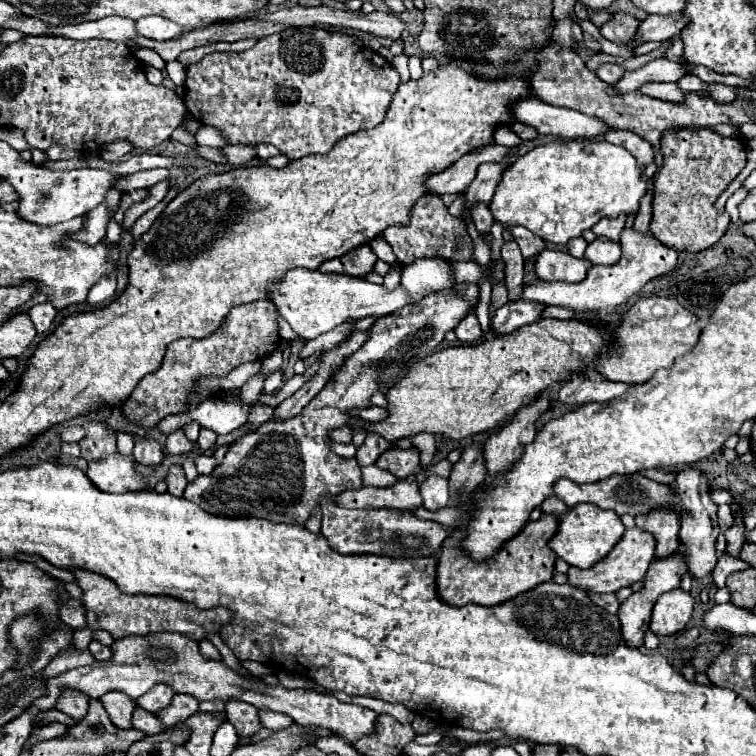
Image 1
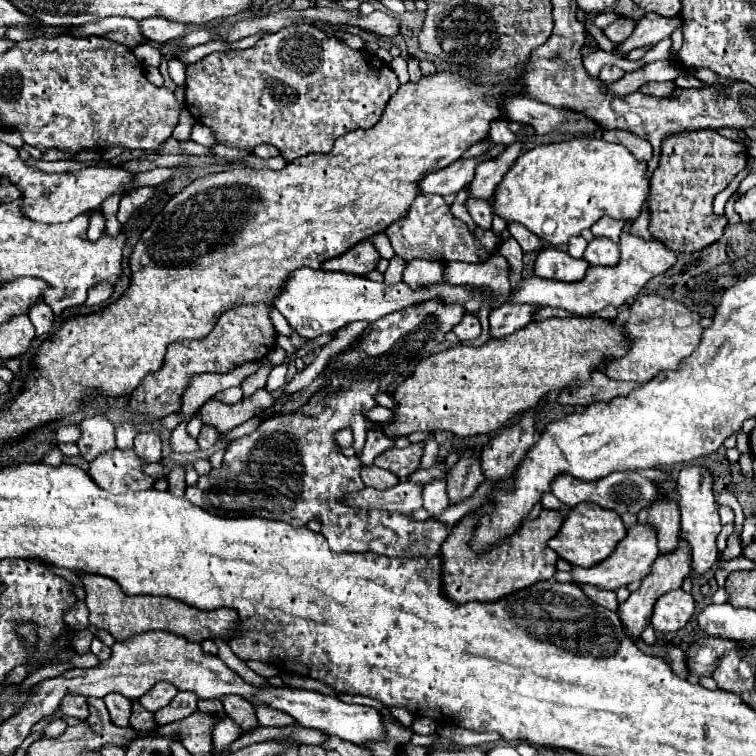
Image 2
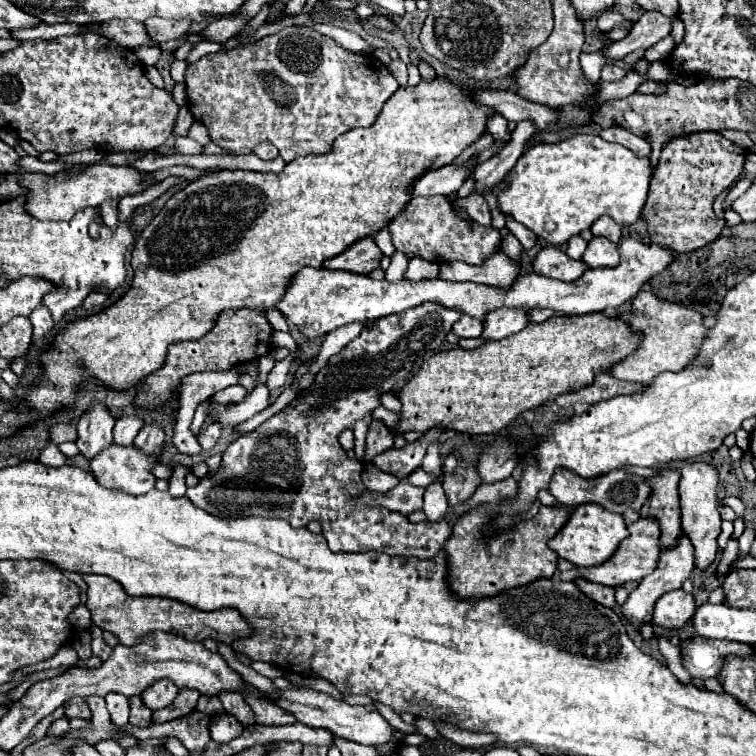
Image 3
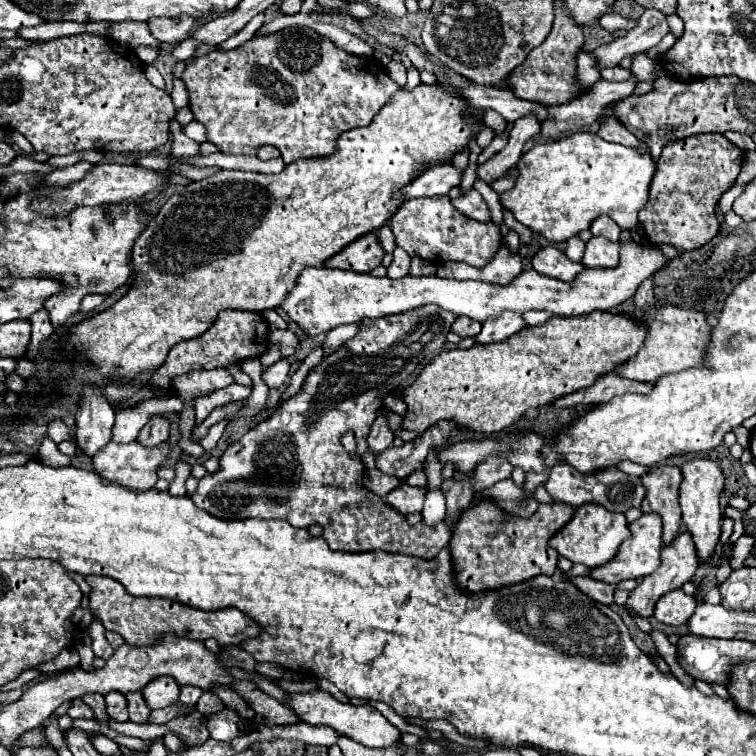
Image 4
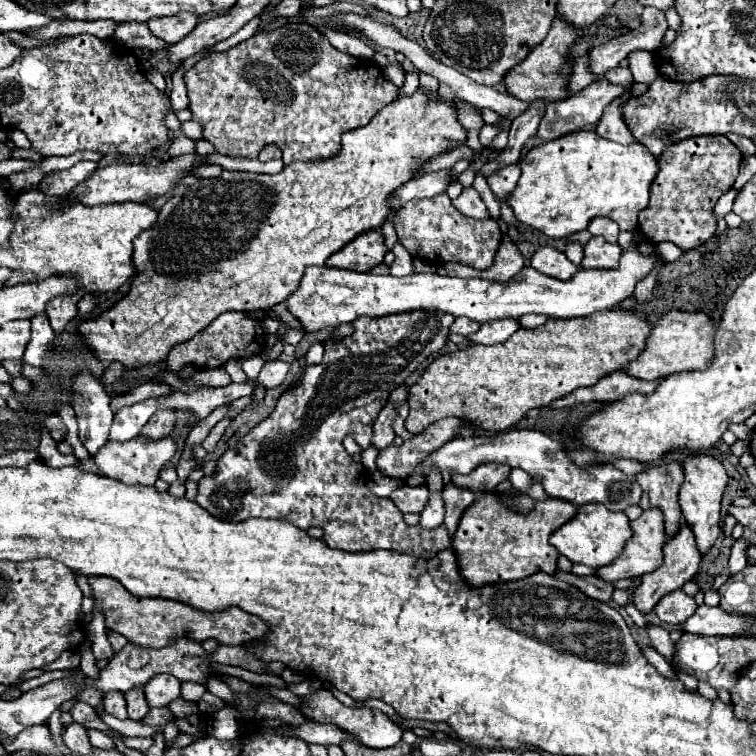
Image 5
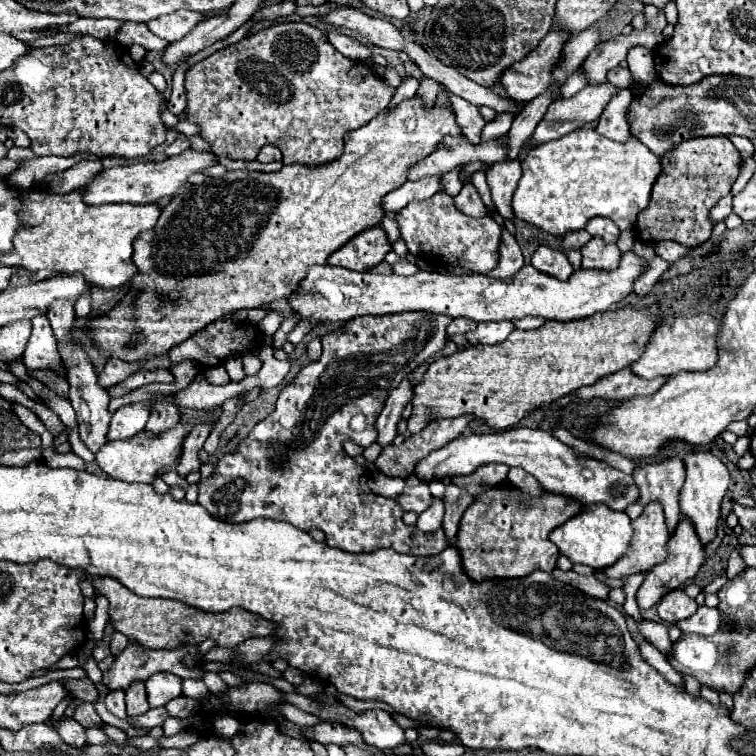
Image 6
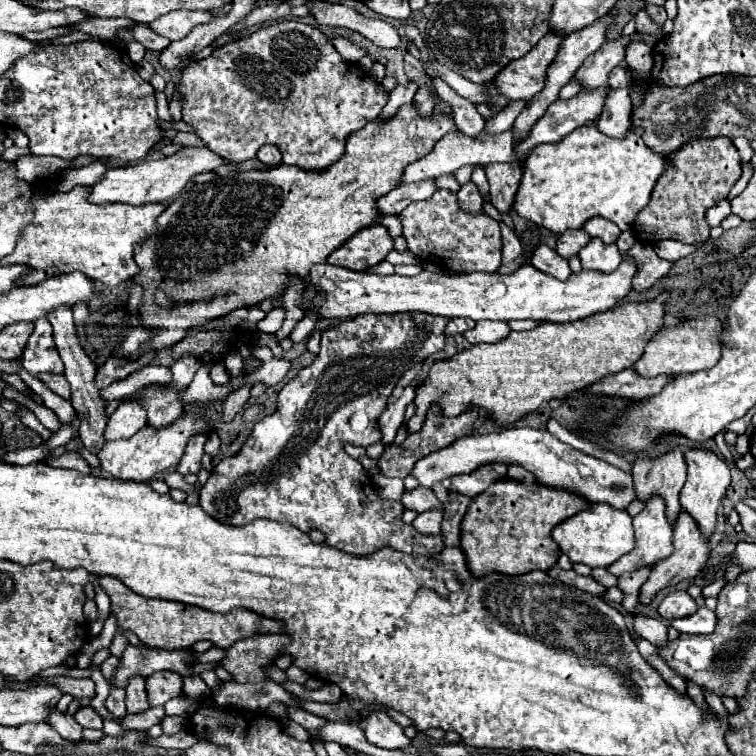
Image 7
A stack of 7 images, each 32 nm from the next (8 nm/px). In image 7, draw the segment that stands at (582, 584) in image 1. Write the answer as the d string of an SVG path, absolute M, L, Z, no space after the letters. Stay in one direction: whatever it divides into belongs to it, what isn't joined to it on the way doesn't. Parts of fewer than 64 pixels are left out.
M656 496L648 500L632 524L636 538L634 548L608 568L608 572L616 578L624 572L634 572L634 568L652 566L672 554L672 526L666 518L662 498Z

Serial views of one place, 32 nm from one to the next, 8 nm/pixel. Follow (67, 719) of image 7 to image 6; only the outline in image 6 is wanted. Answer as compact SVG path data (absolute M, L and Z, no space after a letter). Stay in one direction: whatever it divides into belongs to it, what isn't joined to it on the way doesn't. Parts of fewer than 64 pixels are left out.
M60 718L60 720L58 720L58 734L60 734L60 738L62 738L70 748L84 750L84 748L88 746L86 728L82 728L76 720L64 720L64 718Z

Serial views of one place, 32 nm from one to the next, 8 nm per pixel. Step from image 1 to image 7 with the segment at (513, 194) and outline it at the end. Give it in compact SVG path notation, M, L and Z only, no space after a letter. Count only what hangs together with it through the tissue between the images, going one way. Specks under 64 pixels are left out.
M582 126L560 142L532 148L522 162L524 174L514 198L514 210L554 234L578 230L594 216L604 216L620 230L630 230L636 214L648 206L652 188L668 166L666 156L652 152L640 134L640 130L630 130L626 138L614 140L598 132L596 126Z

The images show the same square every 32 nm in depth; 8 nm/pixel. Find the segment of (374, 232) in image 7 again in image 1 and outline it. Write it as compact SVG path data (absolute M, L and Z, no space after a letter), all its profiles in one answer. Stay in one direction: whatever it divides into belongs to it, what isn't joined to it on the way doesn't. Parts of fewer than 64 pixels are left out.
M364 244L364 246L354 248L352 252L344 254L342 258L328 260L318 270L320 272L332 272L332 274L346 274L346 276L364 278L372 270L372 266L374 266L376 260L378 260L376 254L370 250L368 244Z

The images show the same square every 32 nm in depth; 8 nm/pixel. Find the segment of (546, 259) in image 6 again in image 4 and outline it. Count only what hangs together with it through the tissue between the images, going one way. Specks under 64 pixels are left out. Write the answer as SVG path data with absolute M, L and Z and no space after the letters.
M546 246L532 258L532 268L538 274L570 282L584 270L584 264L568 260L568 256L554 246Z

